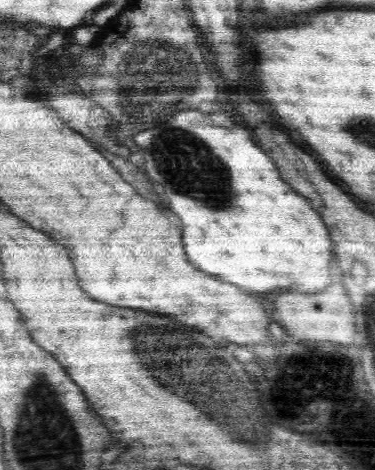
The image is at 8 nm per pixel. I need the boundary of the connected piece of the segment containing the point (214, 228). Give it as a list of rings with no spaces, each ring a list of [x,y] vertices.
[[[187,110],[187,112],[177,112],[177,116],[169,118],[163,124],[158,125],[155,128],[145,130],[141,133],[140,137],[133,141],[133,144],[143,149],[143,161],[145,165],[145,174],[149,174],[151,182],[157,182],[161,184],[163,188],[167,188],[167,198],[169,198],[169,204],[171,204],[171,210],[173,214],[177,214],[183,222],[178,226],[181,228],[181,241],[185,244],[185,250],[187,250],[187,256],[189,260],[203,272],[207,274],[213,274],[217,276],[221,282],[231,282],[231,284],[237,284],[245,290],[251,290],[251,292],[271,292],[271,290],[301,290],[301,292],[307,292],[307,294],[315,294],[315,292],[321,292],[323,288],[327,288],[331,284],[331,260],[333,260],[333,250],[335,250],[335,244],[333,240],[329,238],[329,230],[327,226],[323,224],[321,216],[317,212],[313,212],[309,200],[305,200],[303,196],[297,196],[279,176],[271,156],[267,156],[267,152],[263,152],[262,148],[258,145],[253,137],[253,134],[249,128],[243,125],[243,128],[235,126],[231,118],[217,119],[207,118],[205,114],[201,114],[199,110]]]

